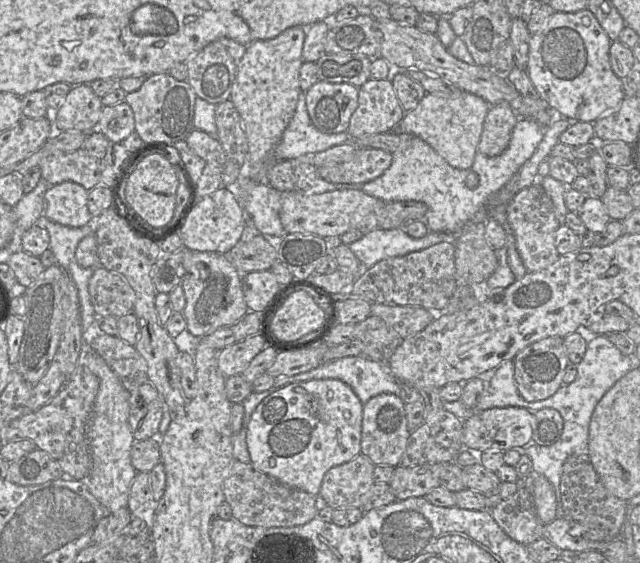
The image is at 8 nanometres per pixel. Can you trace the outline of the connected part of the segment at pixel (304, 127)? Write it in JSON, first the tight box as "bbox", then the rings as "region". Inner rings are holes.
{"bbox":[273,93,351,160],"region":[[[300,93],[295,113],[273,151],[275,160],[310,157],[351,139],[348,132],[324,133],[312,123],[306,105],[306,93]]]}

